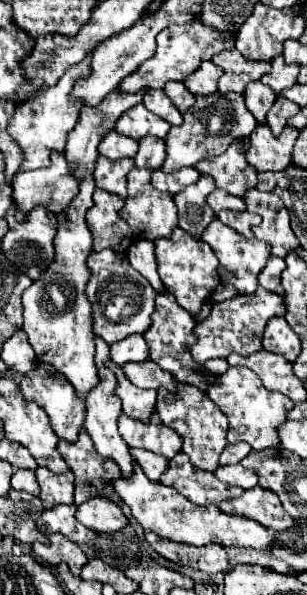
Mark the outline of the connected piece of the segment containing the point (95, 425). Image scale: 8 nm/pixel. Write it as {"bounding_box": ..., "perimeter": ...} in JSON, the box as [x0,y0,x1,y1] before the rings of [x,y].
{"bounding_box":[85,337,133,477],"perimeter":[[[97,337],[95,341],[97,341],[95,363],[97,363],[101,381],[99,381],[97,387],[87,395],[87,419],[85,419],[85,429],[87,429],[87,433],[91,435],[97,453],[99,453],[101,457],[113,459],[113,461],[121,467],[121,477],[127,477],[127,475],[131,475],[131,471],[133,471],[133,459],[131,459],[131,455],[129,455],[127,443],[123,443],[123,437],[121,437],[119,431],[117,431],[117,417],[121,415],[119,397],[113,393],[113,389],[115,389],[115,385],[117,385],[117,379],[115,379],[115,373],[111,373],[111,371],[105,367],[105,363],[109,361],[109,345],[103,343],[103,339],[99,339],[99,337]]]}

